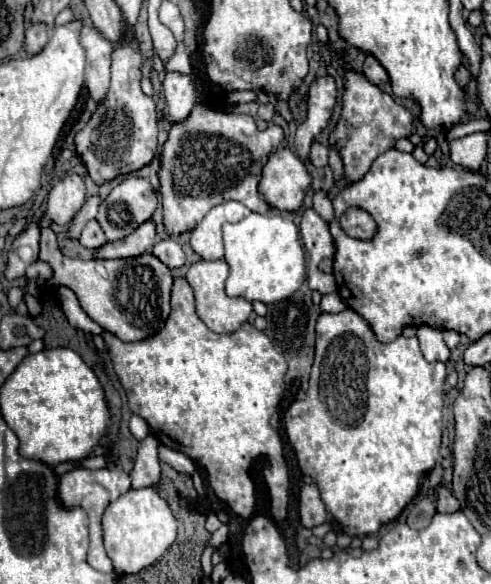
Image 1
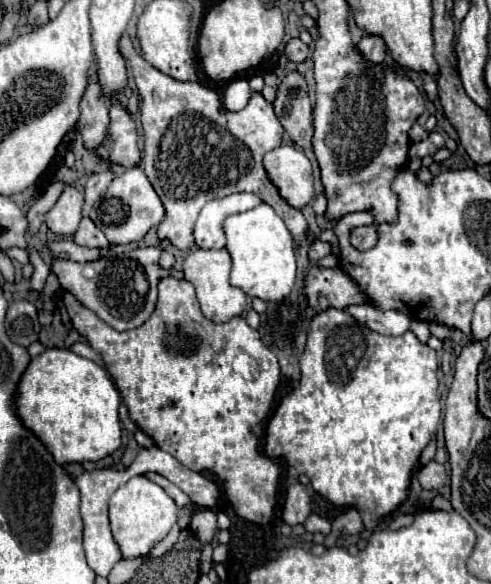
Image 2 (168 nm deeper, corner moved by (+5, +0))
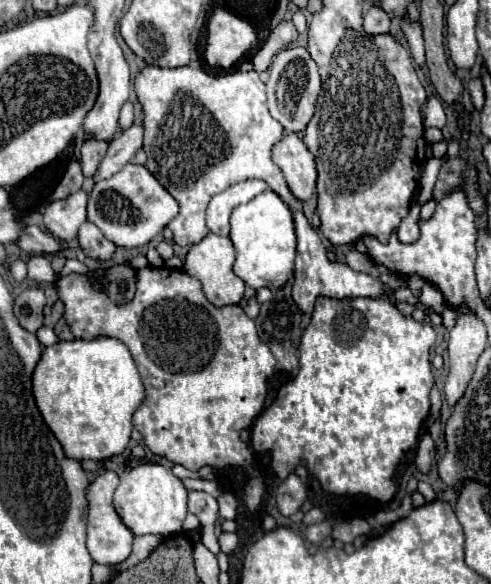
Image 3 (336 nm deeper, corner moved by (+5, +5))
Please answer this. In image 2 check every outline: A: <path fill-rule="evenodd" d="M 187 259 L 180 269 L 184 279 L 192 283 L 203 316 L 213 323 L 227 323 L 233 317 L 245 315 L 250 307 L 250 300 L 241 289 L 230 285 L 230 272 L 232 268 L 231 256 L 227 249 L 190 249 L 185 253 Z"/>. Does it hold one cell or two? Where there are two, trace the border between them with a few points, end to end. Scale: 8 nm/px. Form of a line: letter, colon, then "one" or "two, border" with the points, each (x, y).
A: one

